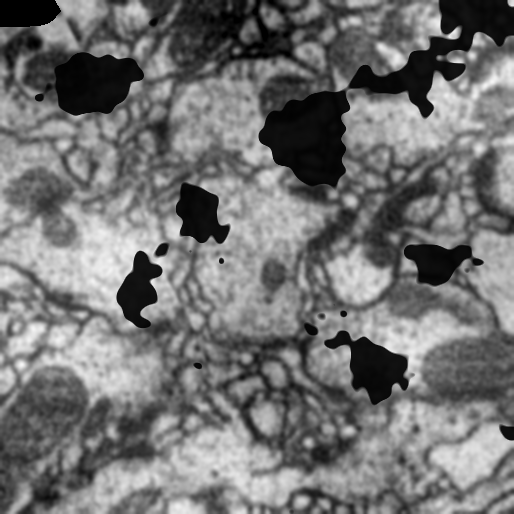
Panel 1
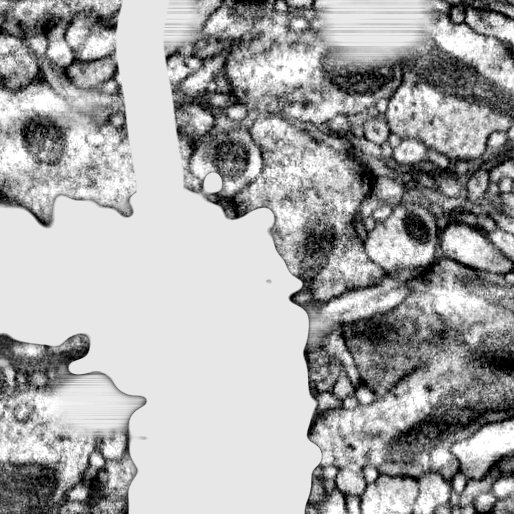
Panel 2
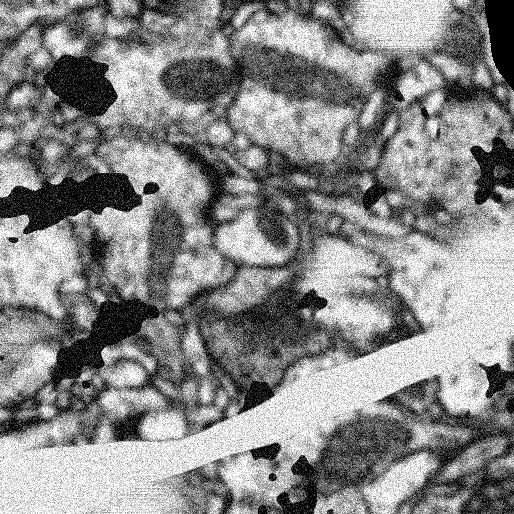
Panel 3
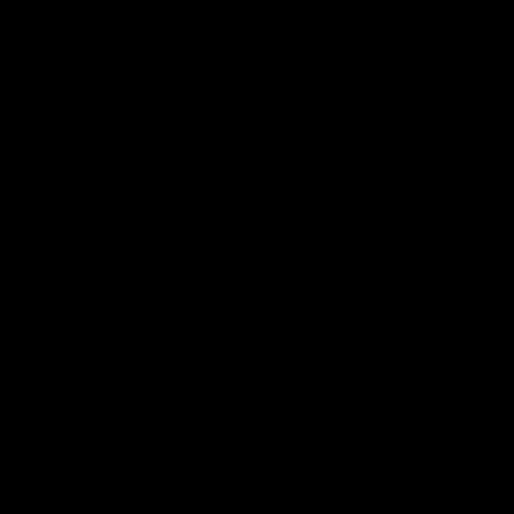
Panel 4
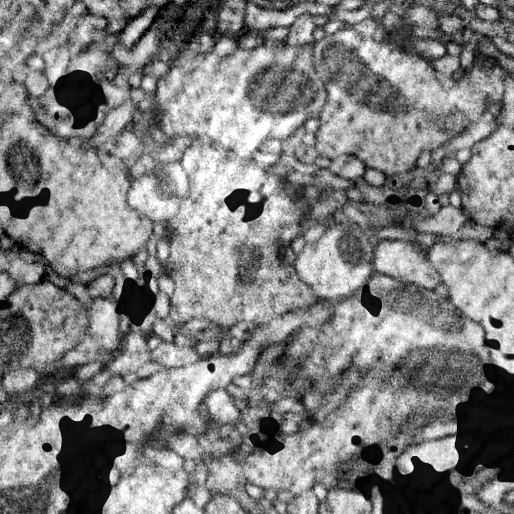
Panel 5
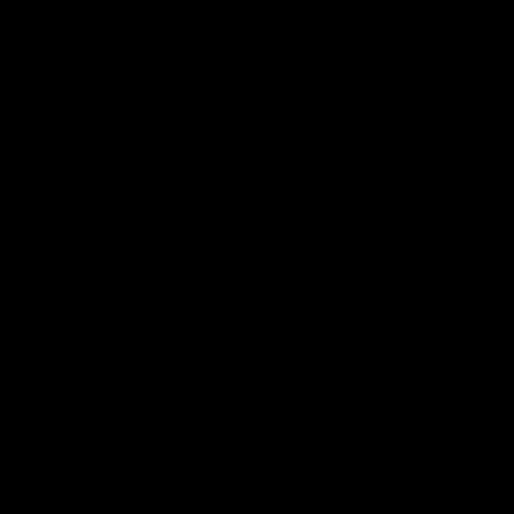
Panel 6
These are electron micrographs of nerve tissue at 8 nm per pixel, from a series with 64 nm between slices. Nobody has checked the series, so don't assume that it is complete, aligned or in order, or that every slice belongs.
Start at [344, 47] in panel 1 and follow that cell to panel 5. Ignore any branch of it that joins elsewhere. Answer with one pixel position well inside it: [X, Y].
[385, 105]

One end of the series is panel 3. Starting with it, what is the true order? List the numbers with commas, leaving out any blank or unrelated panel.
3, 2, 5, 1

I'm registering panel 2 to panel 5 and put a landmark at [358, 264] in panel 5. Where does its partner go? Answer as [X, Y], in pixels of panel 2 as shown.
[423, 244]

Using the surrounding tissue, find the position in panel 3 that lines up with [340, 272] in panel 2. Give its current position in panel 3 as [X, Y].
[189, 269]

